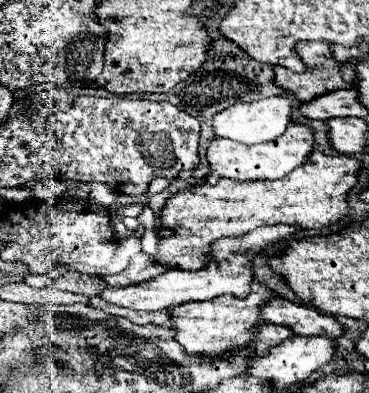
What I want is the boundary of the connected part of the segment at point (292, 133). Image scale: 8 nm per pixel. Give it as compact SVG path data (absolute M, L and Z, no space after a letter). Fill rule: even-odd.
M290 123L286 127L286 133L282 133L282 137L276 137L274 141L260 143L260 145L242 145L230 139L216 137L210 141L206 149L206 159L208 159L210 171L224 179L234 179L234 181L280 179L308 159L308 155L312 153L312 143L314 143L314 137L310 127Z

